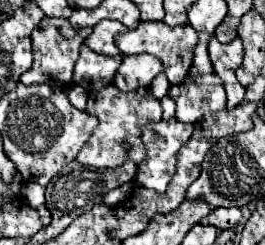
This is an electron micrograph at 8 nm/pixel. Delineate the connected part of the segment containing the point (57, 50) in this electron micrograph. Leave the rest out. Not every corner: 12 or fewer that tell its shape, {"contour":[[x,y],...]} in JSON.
{"contour":[[43,17],[23,85],[67,87],[85,33]]}

